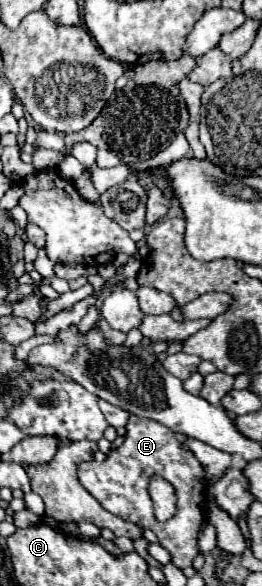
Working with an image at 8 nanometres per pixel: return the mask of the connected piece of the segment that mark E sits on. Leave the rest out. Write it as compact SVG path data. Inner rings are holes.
M131 415L129 423L127 423L127 435L125 435L125 441L123 441L121 447L109 451L107 459L103 463L87 461L87 463L79 465L79 483L113 515L119 515L125 521L135 521L141 527L149 527L157 535L159 545L169 551L171 563L179 569L191 567L191 563L197 555L197 529L201 525L201 489L205 489L201 486L206 485L201 484L204 480L201 463L197 461L197 457L191 451L187 451L183 447L185 441L187 441L187 437L183 433L173 433L169 427L165 427L157 421L149 421L149 419L141 419L137 415ZM151 477L165 477L165 481L169 481L173 485L175 495L177 495L177 513L165 523L159 523L153 515L153 503L151 503L151 497L149 497Z

